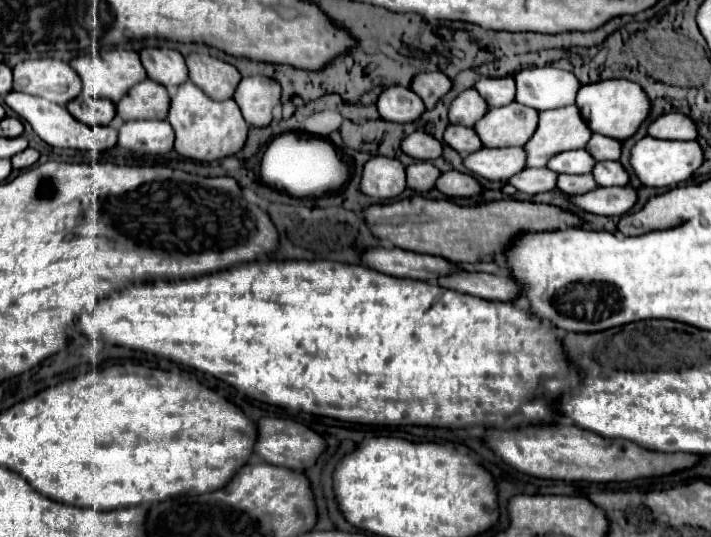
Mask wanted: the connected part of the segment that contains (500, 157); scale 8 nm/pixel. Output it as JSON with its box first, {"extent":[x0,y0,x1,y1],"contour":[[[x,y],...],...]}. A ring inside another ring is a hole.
{"extent":[465,148,527,182],"contour":[[[481,148],[465,156],[465,166],[487,180],[507,182],[511,176],[521,172],[527,162],[525,148]]]}

